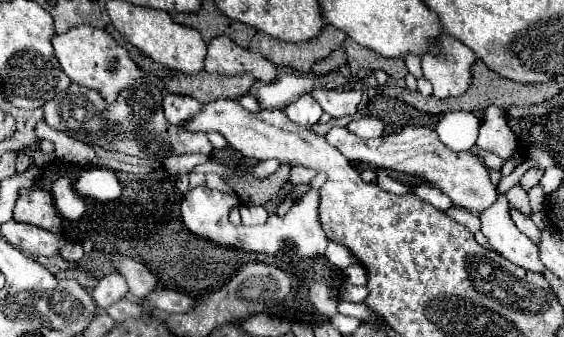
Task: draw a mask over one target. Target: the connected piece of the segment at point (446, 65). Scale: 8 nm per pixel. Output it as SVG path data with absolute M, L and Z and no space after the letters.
M442 37L440 55L424 55L424 77L434 85L434 97L448 99L462 95L470 85L470 67L474 65L474 53L454 37Z

